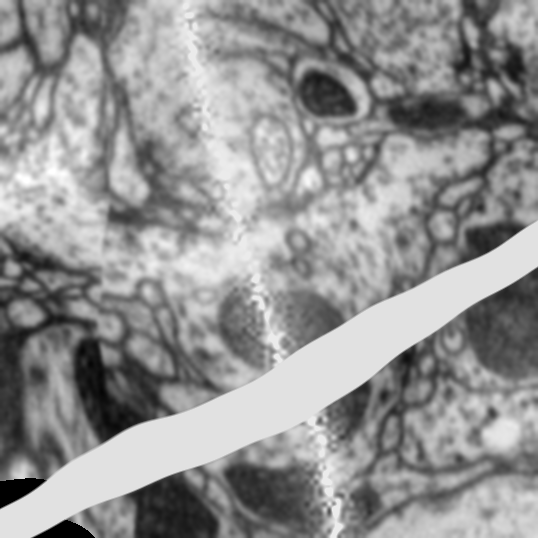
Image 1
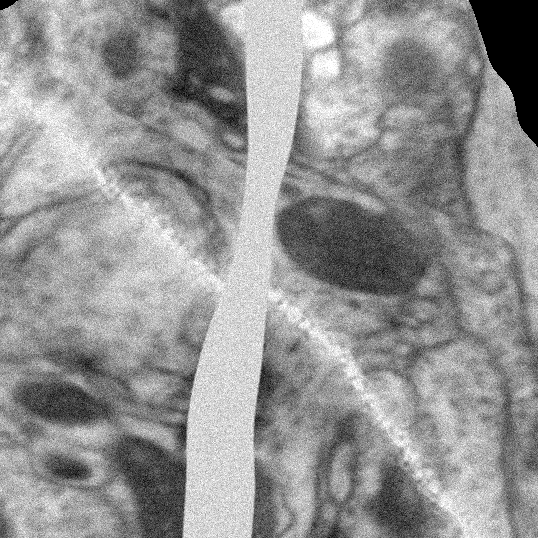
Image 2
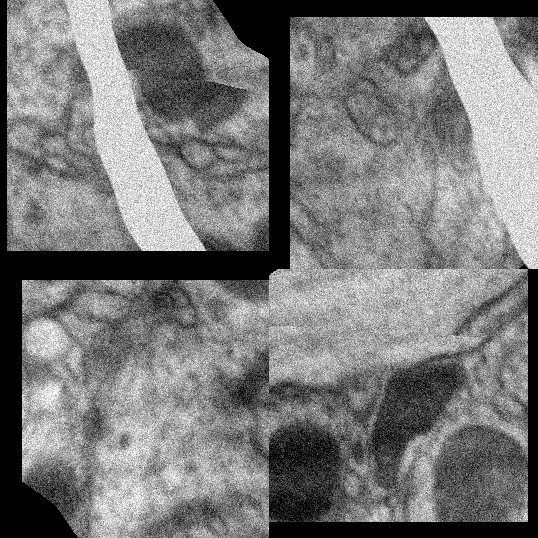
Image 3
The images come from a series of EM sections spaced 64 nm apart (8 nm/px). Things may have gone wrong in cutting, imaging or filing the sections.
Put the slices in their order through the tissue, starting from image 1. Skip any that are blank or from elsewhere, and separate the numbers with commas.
1, 3, 2

